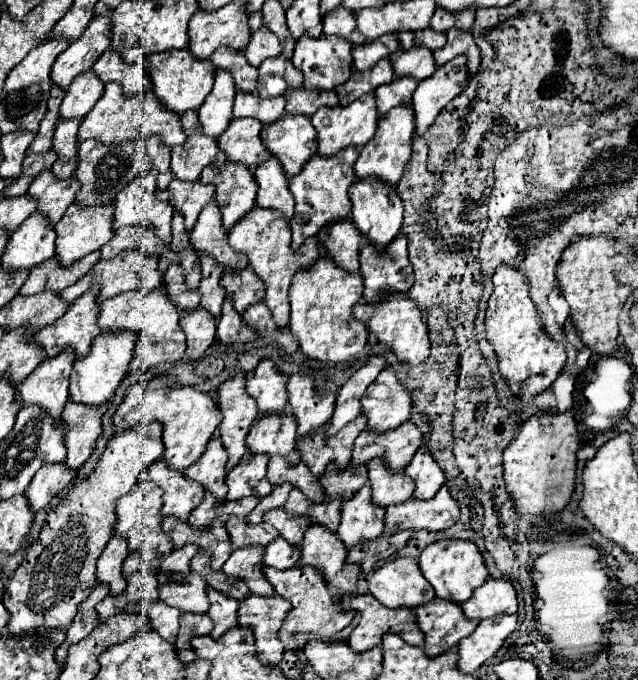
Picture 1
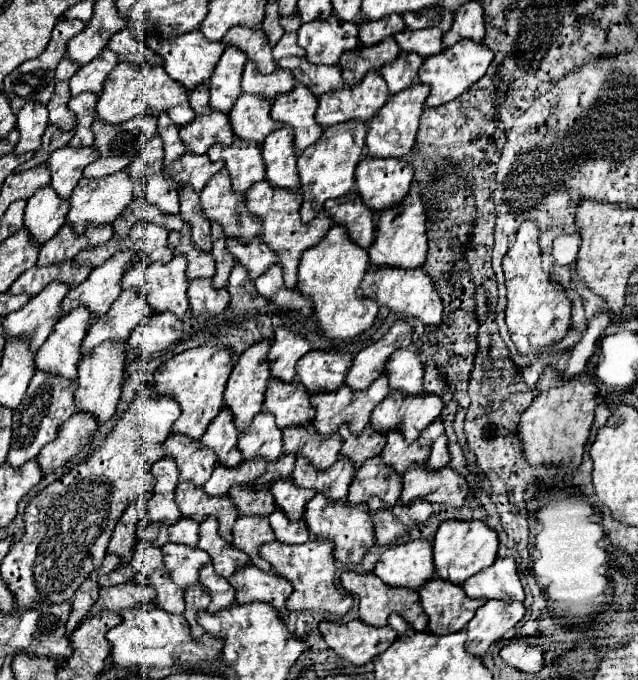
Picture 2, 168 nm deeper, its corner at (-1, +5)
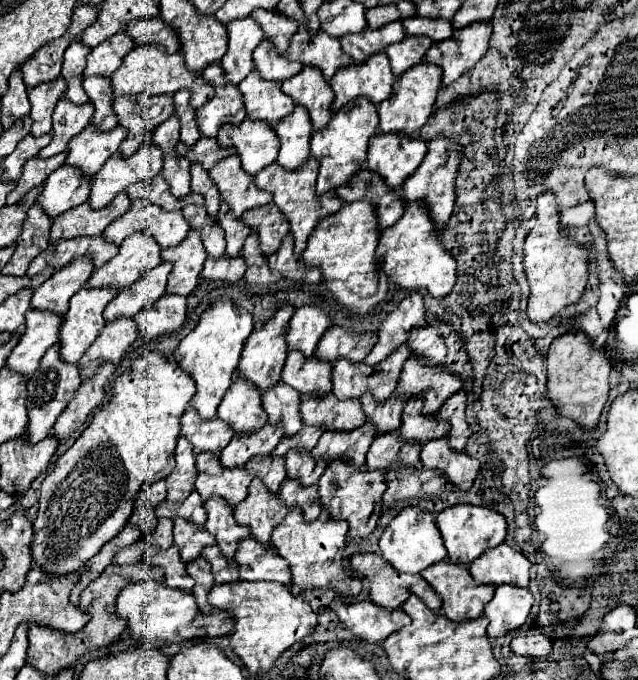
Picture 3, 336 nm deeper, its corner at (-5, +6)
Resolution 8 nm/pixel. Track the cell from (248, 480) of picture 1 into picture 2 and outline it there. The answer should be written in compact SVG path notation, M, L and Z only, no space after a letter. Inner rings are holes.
M256 414L256 420L238 438L238 448L244 460L262 456L266 464L274 462L282 454L282 430L270 414Z

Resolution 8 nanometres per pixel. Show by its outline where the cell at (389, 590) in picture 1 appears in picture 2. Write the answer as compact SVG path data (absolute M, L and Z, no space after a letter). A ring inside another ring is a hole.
M426 538L390 546L376 562L374 574L388 586L418 590L432 574L432 542Z

